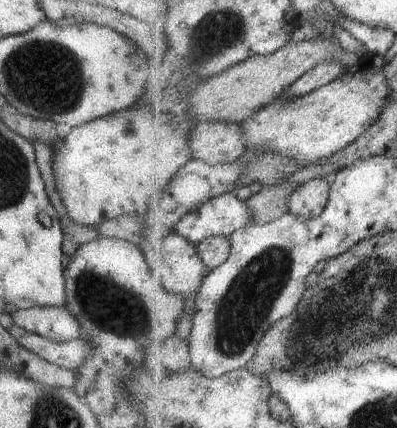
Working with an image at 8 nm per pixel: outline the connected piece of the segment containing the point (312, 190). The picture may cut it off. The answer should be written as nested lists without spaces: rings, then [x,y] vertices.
[[[331,178],[312,179],[299,186],[290,197],[289,212],[303,219],[319,217],[329,204]]]

